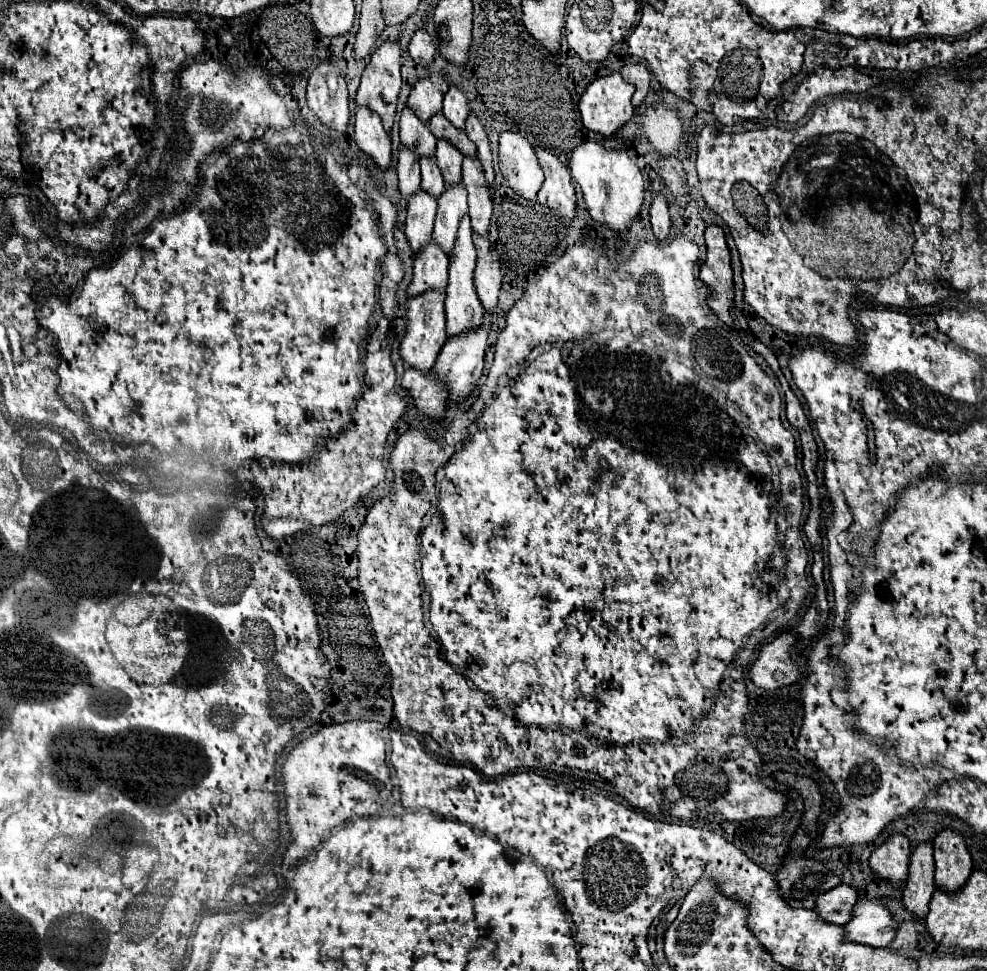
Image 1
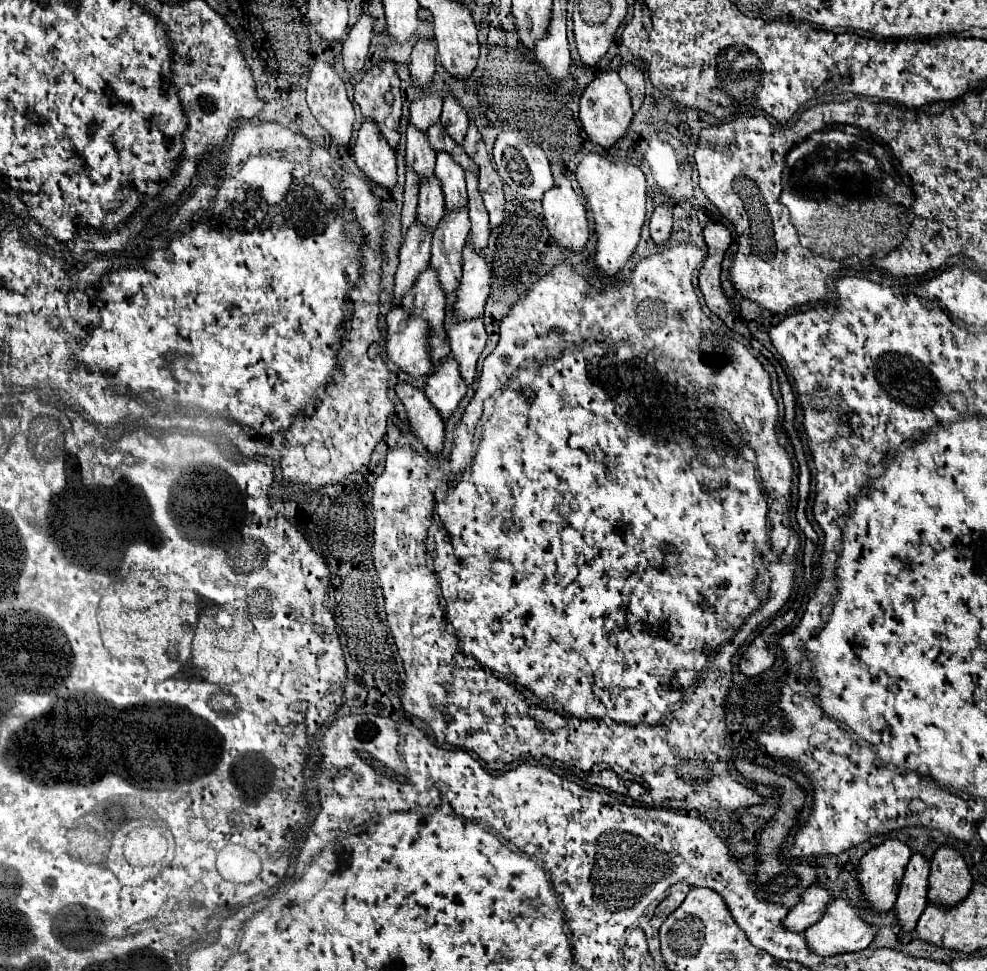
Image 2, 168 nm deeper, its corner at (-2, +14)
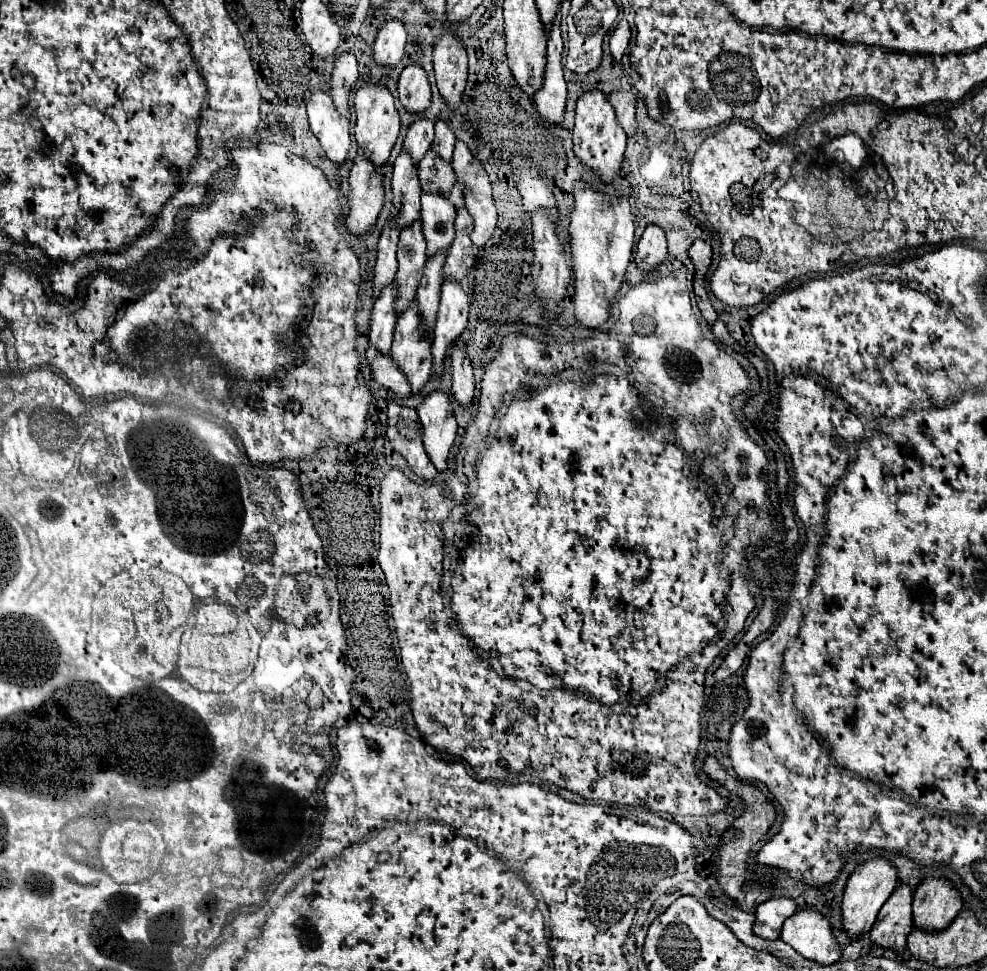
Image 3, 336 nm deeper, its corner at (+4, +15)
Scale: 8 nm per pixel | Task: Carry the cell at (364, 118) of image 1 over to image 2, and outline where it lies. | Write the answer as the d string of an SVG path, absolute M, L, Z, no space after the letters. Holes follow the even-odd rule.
M364 121L354 145L354 159L358 169L376 185L392 189L396 185L396 155L384 141L374 121Z

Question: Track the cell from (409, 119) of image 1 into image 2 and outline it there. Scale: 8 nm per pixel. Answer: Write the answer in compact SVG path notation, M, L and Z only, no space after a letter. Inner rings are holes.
M408 125L406 131L406 167L412 169L418 177L432 177L436 151L430 147L428 137L420 133L414 125Z

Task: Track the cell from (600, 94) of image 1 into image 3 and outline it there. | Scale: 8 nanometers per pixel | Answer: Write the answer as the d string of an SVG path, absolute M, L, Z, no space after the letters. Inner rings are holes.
M600 90L584 92L576 104L576 124L574 124L574 154L594 172L600 174L604 182L612 182L616 176L626 150L626 132L618 124L616 112L610 106L606 94Z

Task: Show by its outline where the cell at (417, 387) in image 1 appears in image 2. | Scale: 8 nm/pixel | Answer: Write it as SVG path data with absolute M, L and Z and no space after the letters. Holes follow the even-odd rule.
M410 383L396 385L396 395L404 403L412 433L426 451L436 457L444 447L444 423L440 413L424 397L424 391L412 387Z

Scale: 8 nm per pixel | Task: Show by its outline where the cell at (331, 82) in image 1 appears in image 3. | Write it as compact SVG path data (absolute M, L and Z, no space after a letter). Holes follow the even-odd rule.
M316 90L306 104L312 134L320 140L326 156L334 162L344 162L350 148L350 120L344 118L328 92Z

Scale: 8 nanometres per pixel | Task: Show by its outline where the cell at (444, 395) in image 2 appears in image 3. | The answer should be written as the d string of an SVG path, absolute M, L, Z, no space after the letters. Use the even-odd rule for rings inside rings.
M434 390L416 410L424 428L424 448L432 464L442 472L446 470L448 452L456 438L456 418L450 406L450 396L442 390Z

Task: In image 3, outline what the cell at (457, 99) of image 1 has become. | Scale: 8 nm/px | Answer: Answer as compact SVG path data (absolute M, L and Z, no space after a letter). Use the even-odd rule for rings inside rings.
M444 120L436 122L436 136L434 136L434 150L444 158L444 160L452 160L452 152L454 152L454 142L456 136L450 130L450 126Z

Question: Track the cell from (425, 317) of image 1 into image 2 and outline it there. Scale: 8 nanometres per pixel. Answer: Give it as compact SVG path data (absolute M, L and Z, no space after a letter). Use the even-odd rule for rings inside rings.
M402 307L386 315L386 353L410 377L420 379L432 373L428 357L428 325L420 317L410 317Z

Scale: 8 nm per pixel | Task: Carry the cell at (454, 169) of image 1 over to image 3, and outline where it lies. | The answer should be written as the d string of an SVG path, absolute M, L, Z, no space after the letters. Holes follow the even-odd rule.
M424 192L420 218L424 222L428 256L438 252L438 248L448 248L452 244L456 208L448 196L442 196L440 192Z

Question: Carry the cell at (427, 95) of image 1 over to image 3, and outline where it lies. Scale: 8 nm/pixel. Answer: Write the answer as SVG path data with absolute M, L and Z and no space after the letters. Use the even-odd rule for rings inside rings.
M416 118L406 134L404 148L414 156L414 164L418 164L424 156L424 152L432 146L434 140L434 122L428 118Z

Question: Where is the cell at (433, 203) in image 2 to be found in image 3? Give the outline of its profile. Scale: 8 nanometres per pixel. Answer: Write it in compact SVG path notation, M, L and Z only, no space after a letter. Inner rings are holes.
M422 220L412 222L410 226L404 226L400 232L400 244L398 244L398 312L410 304L410 300L416 296L418 280L422 278L422 268L426 262L426 238L422 234Z

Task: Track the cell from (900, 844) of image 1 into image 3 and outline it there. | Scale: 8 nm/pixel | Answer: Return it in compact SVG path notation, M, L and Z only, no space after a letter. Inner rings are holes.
M874 856L872 860L858 864L856 870L850 874L846 890L844 890L844 900L842 900L844 930L848 934L852 934L854 938L868 932L872 928L872 924L876 922L880 908L890 898L890 894L894 892L896 886L898 886L898 872L886 856Z

